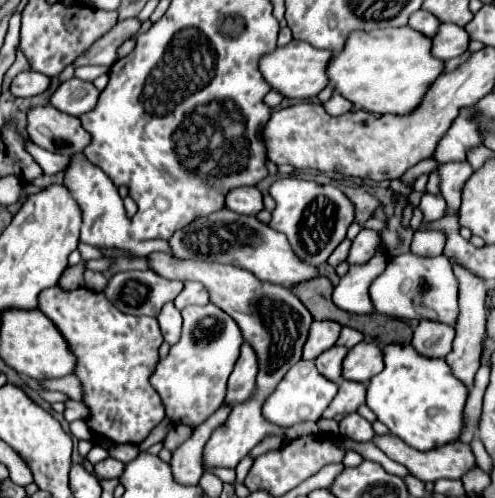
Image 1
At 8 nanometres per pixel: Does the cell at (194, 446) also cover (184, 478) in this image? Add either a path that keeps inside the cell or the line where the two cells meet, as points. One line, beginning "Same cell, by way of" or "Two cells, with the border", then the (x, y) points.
Same cell, by way of (185, 462)

